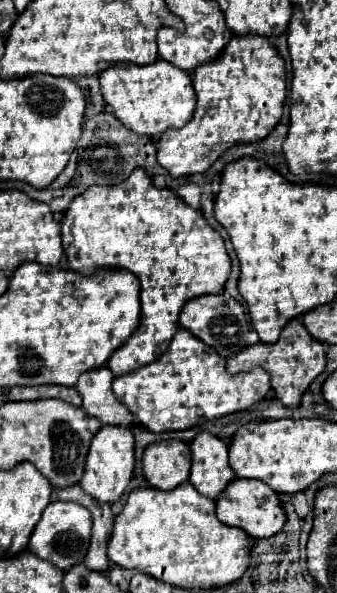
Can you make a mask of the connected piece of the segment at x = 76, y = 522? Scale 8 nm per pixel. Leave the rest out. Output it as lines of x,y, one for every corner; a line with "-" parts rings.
62,500
50,502
32,532
28,548
38,558
50,560
58,568
68,570
84,560
90,546
90,530
92,530
92,514
84,506
76,502
62,502

